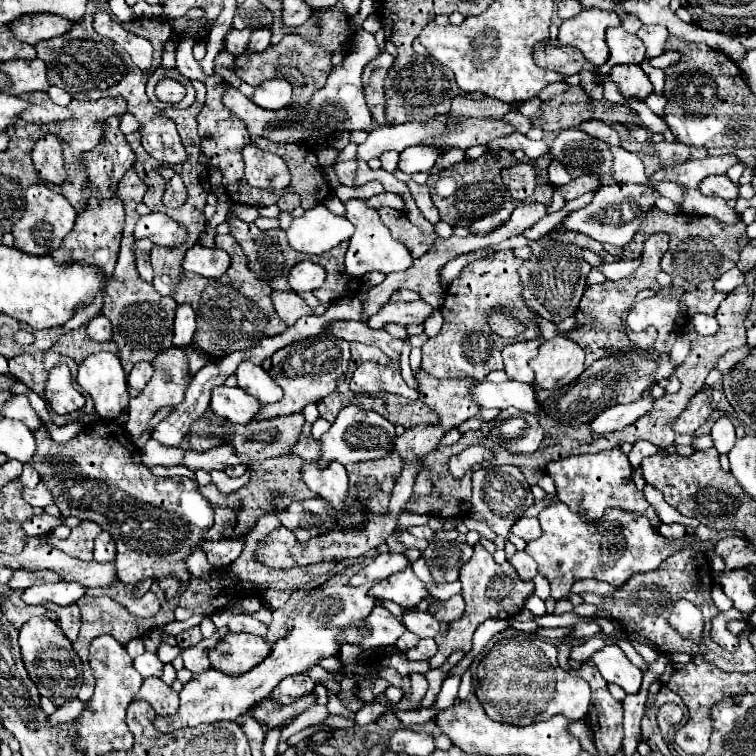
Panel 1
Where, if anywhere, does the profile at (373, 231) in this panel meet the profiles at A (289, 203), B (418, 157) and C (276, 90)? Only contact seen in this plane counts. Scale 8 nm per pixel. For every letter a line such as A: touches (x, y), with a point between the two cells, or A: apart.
A: apart
B: apart
C: apart

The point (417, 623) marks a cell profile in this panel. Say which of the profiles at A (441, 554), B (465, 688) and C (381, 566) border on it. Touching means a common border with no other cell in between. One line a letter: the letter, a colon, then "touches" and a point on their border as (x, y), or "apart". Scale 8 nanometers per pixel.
A: apart
B: apart
C: apart

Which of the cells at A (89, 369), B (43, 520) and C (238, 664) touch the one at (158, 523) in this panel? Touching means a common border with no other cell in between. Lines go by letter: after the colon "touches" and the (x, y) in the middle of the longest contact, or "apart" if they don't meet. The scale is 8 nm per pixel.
A: touches (106, 418)
B: touches (72, 516)
C: apart

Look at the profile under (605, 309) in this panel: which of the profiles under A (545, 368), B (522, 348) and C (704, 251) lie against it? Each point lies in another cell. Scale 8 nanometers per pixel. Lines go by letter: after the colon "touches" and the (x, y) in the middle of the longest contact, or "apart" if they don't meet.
A: touches (581, 347)
B: apart
C: touches (664, 253)

